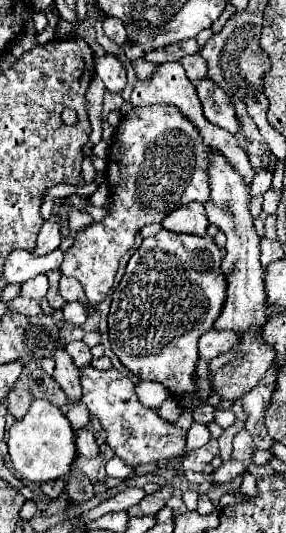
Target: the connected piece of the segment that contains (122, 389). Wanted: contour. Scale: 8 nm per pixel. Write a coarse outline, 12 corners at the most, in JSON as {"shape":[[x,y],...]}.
{"shape":[[82,370],[82,402],[128,466],[180,458],[186,432],[122,372]]}

